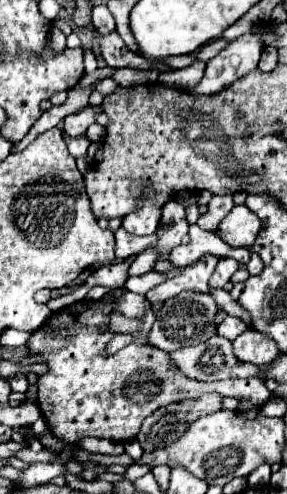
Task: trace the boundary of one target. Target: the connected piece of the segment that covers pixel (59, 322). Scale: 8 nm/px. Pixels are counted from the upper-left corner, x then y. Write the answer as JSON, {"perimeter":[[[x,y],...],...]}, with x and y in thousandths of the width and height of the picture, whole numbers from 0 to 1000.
{"perimeter":[[[436,593],[408,613],[387,609],[387,601],[359,599],[345,609],[268,609],[233,626],[213,626],[129,666],[101,686],[101,711],[108,719],[139,719],[150,735],[178,743],[171,755],[136,763],[136,800],[129,800],[129,816],[143,828],[146,842],[164,852],[171,872],[220,889],[240,901],[261,901],[268,889],[282,885],[338,885],[338,889],[380,889],[380,893],[463,893],[484,877],[484,864],[498,856],[498,848],[512,840],[526,840],[526,832],[547,832],[554,824],[575,824],[582,816],[603,812],[638,812],[638,808],[679,808],[707,796],[749,791],[777,804],[826,804],[826,808],[854,808],[882,820],[916,820],[944,808],[944,791],[930,800],[930,783],[909,767],[791,767],[791,771],[749,771],[749,775],[693,775],[679,767],[652,767],[652,759],[638,759],[617,743],[596,743],[596,727],[589,715],[526,702],[519,696],[481,698],[456,694],[408,711],[401,719],[366,719],[366,709],[380,686],[387,686],[387,670],[380,670],[380,634],[387,630],[429,630],[439,642],[460,642],[484,650],[498,638],[526,623],[526,613],[509,601],[474,593]]]}

